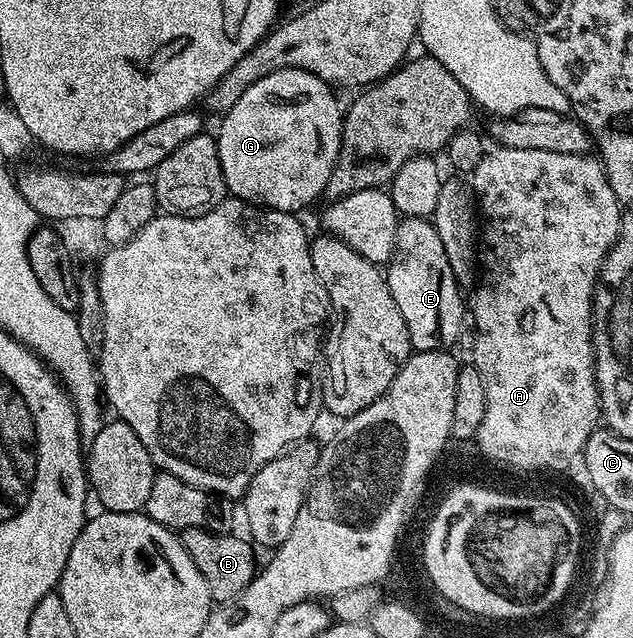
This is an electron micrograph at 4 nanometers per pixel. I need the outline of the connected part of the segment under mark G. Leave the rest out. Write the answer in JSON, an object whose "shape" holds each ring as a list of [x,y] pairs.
{"shape":[[[278,69],[273,75],[265,75],[265,79],[257,79],[220,120],[223,122],[219,125],[217,140],[228,194],[250,205],[293,214],[322,198],[341,147],[345,116],[341,105],[339,109],[338,99],[331,93],[334,93],[332,86],[326,81],[300,69]]]}

